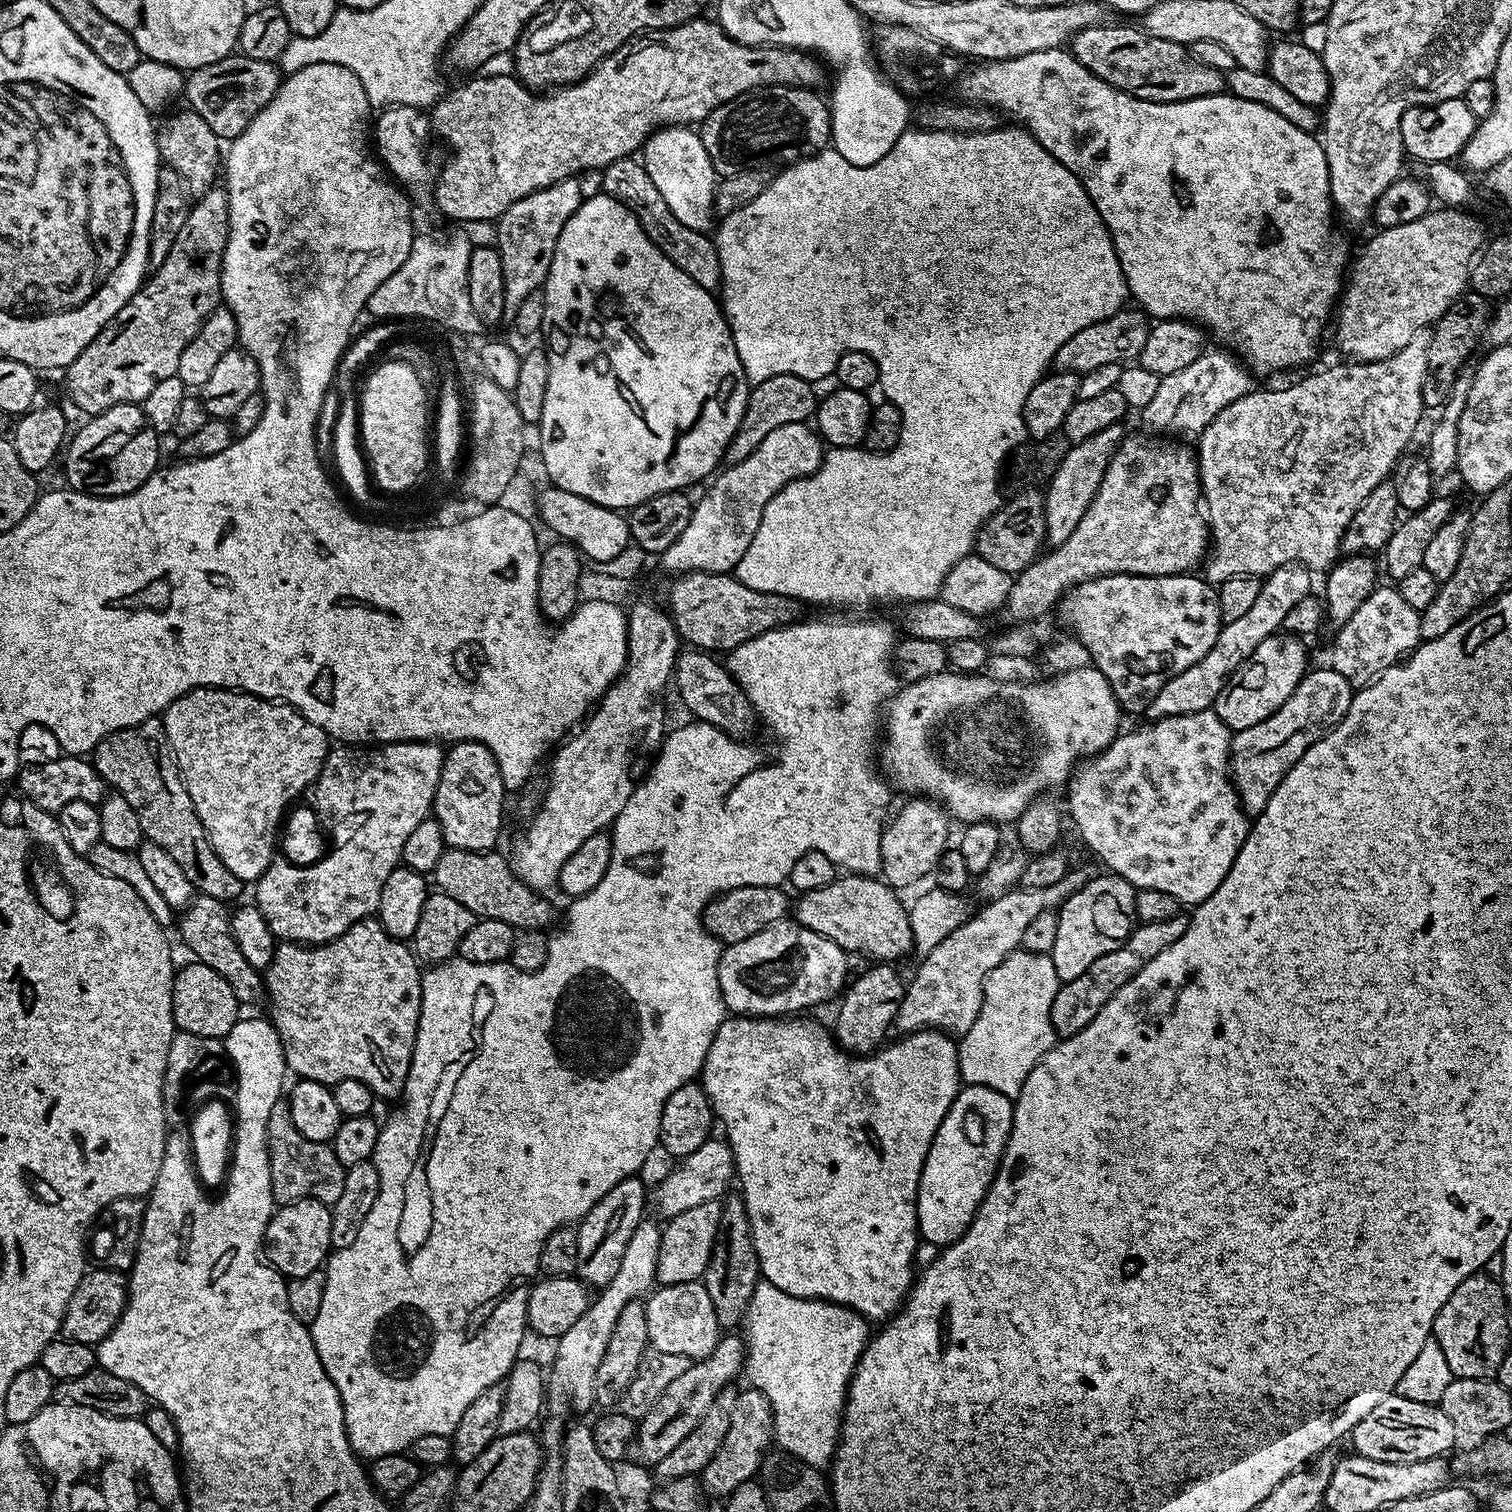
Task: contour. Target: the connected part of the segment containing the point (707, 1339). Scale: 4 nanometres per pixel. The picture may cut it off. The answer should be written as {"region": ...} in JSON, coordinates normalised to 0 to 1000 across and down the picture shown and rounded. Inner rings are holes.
{"region":[[[459,847],[435,851],[427,860],[427,877],[431,892],[440,896],[454,896],[459,901],[466,899],[478,883],[475,869],[472,869],[472,861],[470,861],[467,851]]]}

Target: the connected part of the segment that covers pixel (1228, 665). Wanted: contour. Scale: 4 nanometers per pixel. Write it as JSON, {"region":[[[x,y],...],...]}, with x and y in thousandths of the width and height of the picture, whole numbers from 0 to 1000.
{"region":[[[855,372],[849,373],[839,381],[835,382],[834,392],[832,396],[829,396],[829,400],[808,415],[803,427],[794,437],[782,443],[782,446],[774,448],[774,451],[766,456],[765,461],[759,467],[759,476],[768,476],[772,474],[790,472],[802,468],[806,459],[812,453],[812,448],[820,441],[820,438],[827,435],[827,433],[829,433],[829,430],[837,422],[845,420],[849,415],[851,406],[853,406],[854,401],[868,391],[867,380],[868,379],[863,374]]]}

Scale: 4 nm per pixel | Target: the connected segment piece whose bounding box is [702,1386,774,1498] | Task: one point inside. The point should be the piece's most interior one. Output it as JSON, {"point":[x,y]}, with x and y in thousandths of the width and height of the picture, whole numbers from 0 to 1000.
{"point":[491,961]}

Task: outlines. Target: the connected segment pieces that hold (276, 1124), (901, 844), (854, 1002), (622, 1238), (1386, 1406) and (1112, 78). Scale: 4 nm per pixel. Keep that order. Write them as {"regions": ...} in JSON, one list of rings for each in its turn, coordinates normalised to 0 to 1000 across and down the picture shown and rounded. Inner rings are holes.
{"regions":[[[[183,729],[179,734],[176,745],[177,751],[177,765],[179,766],[179,782],[180,792],[183,797],[194,796],[198,794],[212,794],[219,798],[226,792],[228,772],[217,757],[205,755],[197,750],[194,739],[192,739],[190,729]]],[[[606,526],[601,529],[582,554],[583,577],[585,584],[593,589],[603,586],[613,579],[614,580],[628,557],[628,540],[624,533],[613,527]]],[[[579,636],[576,639],[577,640],[573,641],[567,648],[565,646],[560,651],[555,662],[556,667],[553,669],[553,680],[552,679],[553,689],[562,697],[577,697],[585,690],[585,685],[587,684],[587,679],[589,681],[591,679],[594,665],[598,659],[599,646],[595,646],[590,641],[592,640],[589,637]]],[[[423,777],[414,779],[401,790],[383,808],[382,816],[382,837],[380,843],[392,853],[396,853],[409,843],[409,837],[411,835],[411,829],[414,829],[414,821],[417,821],[417,816],[427,806],[426,783]]],[[[921,922],[911,927],[911,930],[909,930],[909,933],[906,933],[906,935],[903,935],[903,938],[901,938],[901,940],[894,944],[893,953],[897,957],[895,958],[896,962],[909,964],[909,967],[940,967],[949,963],[957,964],[958,960],[963,955],[963,950],[964,950],[964,945],[962,940],[959,940],[959,935],[956,935],[952,928],[935,927]]],[[[730,15],[717,19],[709,24],[708,34],[710,38],[716,41],[721,49],[729,52],[729,54],[761,67],[773,69],[806,63],[811,58],[810,48],[803,46],[803,44],[793,42],[784,30],[766,25],[754,17],[745,19],[743,16]]]]}

